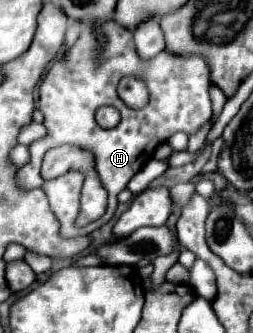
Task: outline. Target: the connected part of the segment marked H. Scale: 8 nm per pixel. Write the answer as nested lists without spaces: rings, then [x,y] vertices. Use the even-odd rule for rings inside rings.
[[[106,20],[102,22],[102,26],[84,24],[84,30],[80,32],[70,52],[52,64],[52,68],[40,84],[38,110],[44,114],[46,136],[28,146],[30,162],[16,172],[18,188],[34,190],[44,184],[40,176],[40,166],[48,148],[60,144],[76,144],[92,150],[98,162],[100,180],[108,193],[106,212],[97,221],[81,229],[70,224],[66,226],[68,230],[62,230],[61,225],[61,235],[65,238],[72,238],[72,230],[79,235],[88,236],[114,216],[118,206],[116,196],[126,188],[130,178],[152,158],[154,150],[162,142],[166,142],[174,132],[192,134],[206,120],[210,120],[212,106],[208,96],[208,84],[210,66],[206,58],[200,54],[178,56],[170,54],[168,50],[162,50],[158,56],[144,60],[136,52],[132,32],[128,28],[116,24],[114,20]],[[124,76],[138,76],[146,82],[150,102],[144,108],[134,110],[126,106],[118,96],[118,82]],[[100,106],[114,106],[120,112],[118,126],[106,130],[96,124],[94,114]]]

